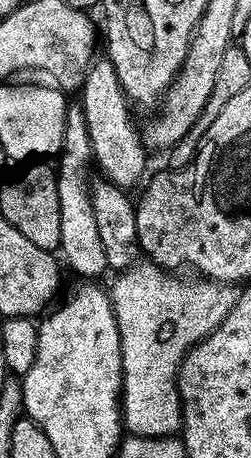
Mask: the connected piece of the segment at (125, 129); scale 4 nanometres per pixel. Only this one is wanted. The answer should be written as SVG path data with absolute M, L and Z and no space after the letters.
M105 55L96 56L79 89L79 104L84 111L88 135L90 137L91 154L101 169L100 173L106 180L111 181L122 189L130 189L143 175L147 165L147 152L142 134L129 122L130 104L126 98L120 80L117 79L116 69L110 58Z

